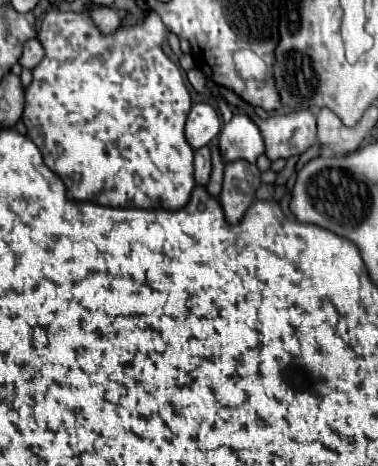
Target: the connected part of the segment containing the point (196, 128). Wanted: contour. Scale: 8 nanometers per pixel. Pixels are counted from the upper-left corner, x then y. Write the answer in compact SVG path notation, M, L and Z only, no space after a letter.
M208 103L192 105L186 121L186 141L192 149L200 149L216 139L220 133L218 113Z

